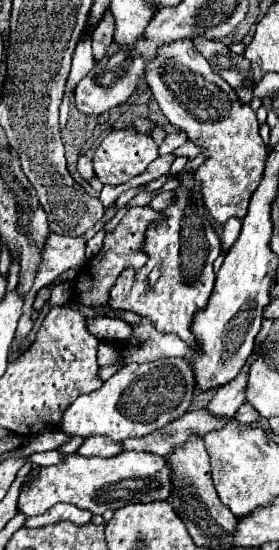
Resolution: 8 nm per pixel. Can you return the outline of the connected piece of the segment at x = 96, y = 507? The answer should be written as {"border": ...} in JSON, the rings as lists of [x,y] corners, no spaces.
{"border":[[[123,452],[113,458],[95,458],[67,454],[55,466],[41,466],[39,476],[31,474],[21,486],[17,500],[19,512],[25,516],[37,516],[47,512],[51,506],[65,502],[93,514],[105,510],[117,510],[133,502],[155,502],[171,496],[171,470],[167,470],[165,458],[143,452]]]}

